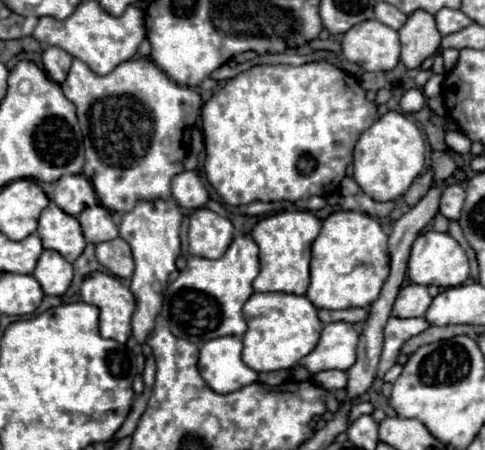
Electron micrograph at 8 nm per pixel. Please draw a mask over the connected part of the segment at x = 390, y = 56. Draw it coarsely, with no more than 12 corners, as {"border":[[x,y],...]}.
{"border":[[375,18],[345,32],[341,52],[367,72],[393,70],[399,36]]}

